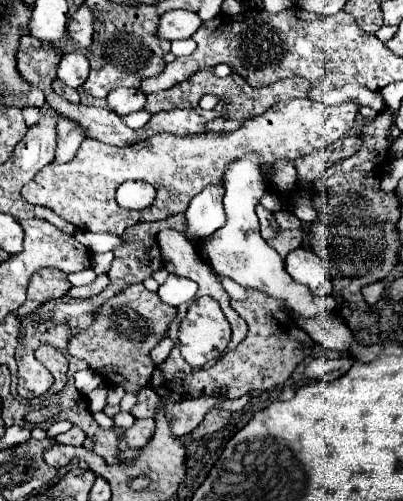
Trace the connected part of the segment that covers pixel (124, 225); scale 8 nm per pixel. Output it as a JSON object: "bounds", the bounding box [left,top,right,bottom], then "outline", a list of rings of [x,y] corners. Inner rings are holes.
{"bounds":[23,98,359,236],"outline":[[[299,98],[279,102],[265,114],[247,120],[247,124],[235,132],[205,132],[197,136],[157,134],[129,148],[109,146],[95,138],[87,138],[83,140],[83,146],[73,160],[65,164],[47,164],[23,188],[23,200],[57,212],[61,218],[69,220],[81,230],[121,236],[133,222],[153,222],[163,220],[175,212],[185,212],[195,194],[199,194],[207,184],[221,182],[223,170],[229,162],[251,150],[257,150],[261,154],[261,162],[271,166],[277,158],[295,160],[317,148],[329,146],[353,128],[357,110],[359,104],[355,100],[327,106],[309,98]],[[131,178],[149,182],[157,190],[155,202],[147,210],[133,212],[117,204],[117,188]]]}

